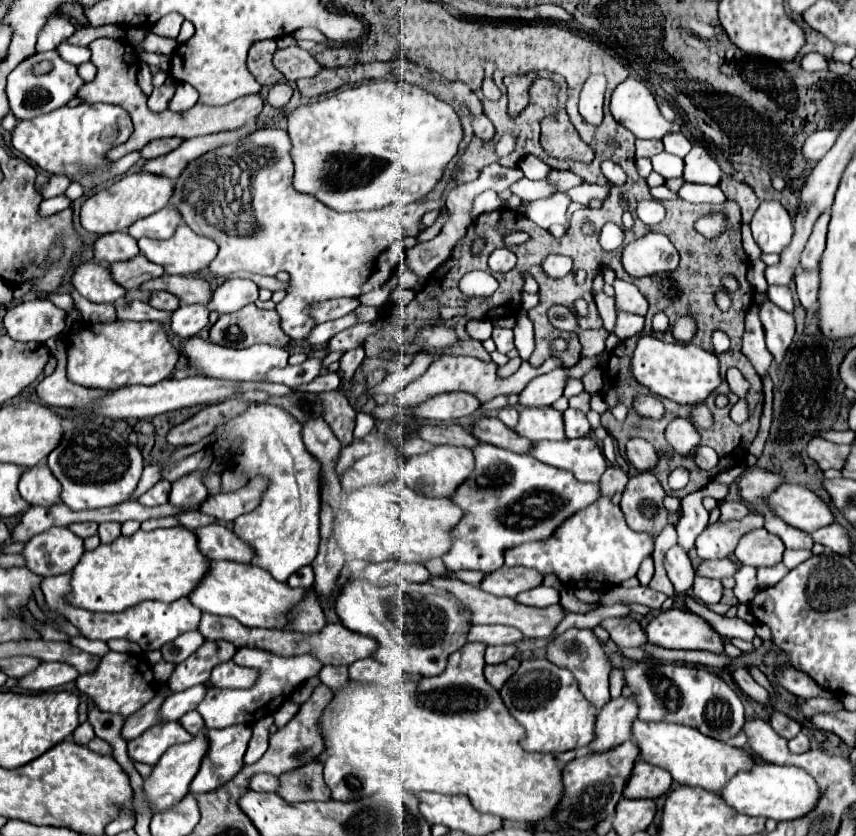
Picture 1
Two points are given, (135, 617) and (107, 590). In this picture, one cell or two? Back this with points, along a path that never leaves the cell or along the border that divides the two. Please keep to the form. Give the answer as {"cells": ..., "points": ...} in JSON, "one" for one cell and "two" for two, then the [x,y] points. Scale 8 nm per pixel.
{"cells":"two","points":[[72,607],[81,608],[83,611],[107,614],[128,611],[128,608],[136,607],[136,604],[144,603],[146,600],[172,602]]}

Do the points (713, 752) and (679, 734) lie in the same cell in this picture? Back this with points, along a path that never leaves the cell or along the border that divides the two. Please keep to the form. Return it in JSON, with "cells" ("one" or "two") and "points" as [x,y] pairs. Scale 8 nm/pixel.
{"cells":"one","points":[[695,749]]}

